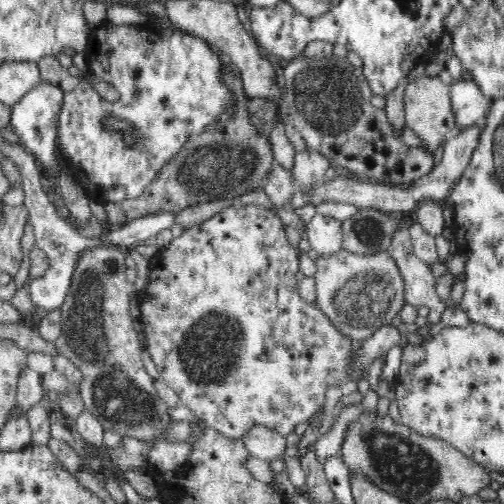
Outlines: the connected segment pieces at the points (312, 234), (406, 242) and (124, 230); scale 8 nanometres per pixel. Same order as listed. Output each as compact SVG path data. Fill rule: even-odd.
M317 212L310 222L305 224L305 231L311 248L320 255L332 254L342 249L343 221Z
M409 222L397 226L391 245L386 251L400 267L405 284L403 298L406 303L417 307L426 306L438 314L447 308L444 300L436 293L437 279L432 275L431 268L414 254Z
M174 212L149 213L139 219L132 220L128 224L108 229L108 233L103 236L107 244L115 244L120 248L125 248L128 252L138 243L144 243L152 236L158 236L162 230L172 229L176 224Z

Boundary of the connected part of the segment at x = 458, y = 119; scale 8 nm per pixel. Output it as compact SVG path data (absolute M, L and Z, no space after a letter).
M460 79L451 84L452 113L455 114L456 130L466 130L485 121L491 101L484 97L476 81Z

